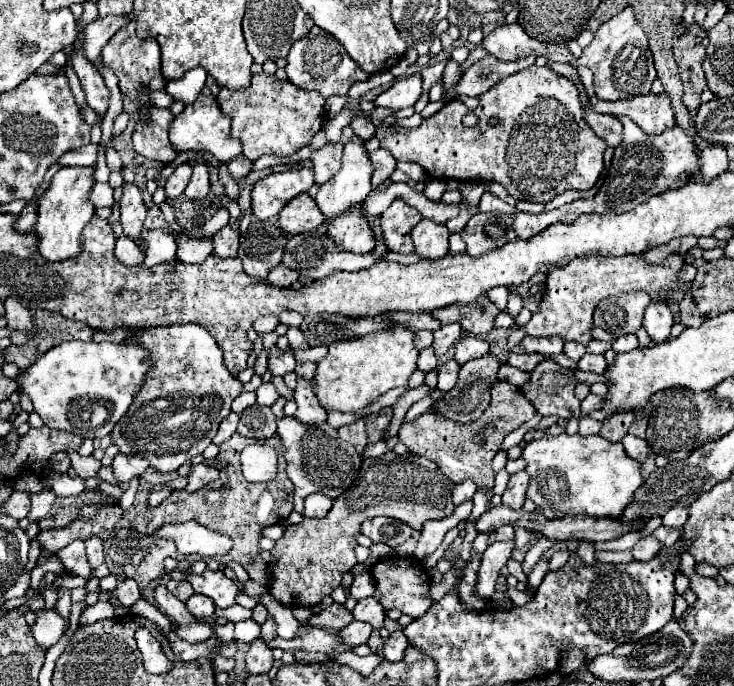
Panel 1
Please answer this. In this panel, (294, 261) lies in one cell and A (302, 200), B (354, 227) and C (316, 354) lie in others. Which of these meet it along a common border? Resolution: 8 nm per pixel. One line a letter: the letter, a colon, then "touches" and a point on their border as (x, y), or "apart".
A: touches (305, 232)
B: touches (343, 250)
C: apart

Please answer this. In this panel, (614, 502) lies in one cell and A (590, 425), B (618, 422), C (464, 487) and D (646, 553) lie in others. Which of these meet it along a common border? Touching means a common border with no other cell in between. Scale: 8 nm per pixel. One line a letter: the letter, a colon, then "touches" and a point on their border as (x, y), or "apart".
A: touches (587, 435)
B: touches (608, 439)
C: apart
D: apart

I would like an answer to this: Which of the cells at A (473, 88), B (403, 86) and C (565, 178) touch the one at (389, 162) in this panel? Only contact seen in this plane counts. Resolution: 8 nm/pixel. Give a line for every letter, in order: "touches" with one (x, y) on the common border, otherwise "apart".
A: apart
B: apart
C: touches (390, 152)

